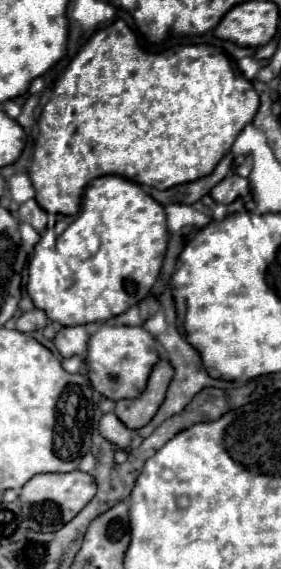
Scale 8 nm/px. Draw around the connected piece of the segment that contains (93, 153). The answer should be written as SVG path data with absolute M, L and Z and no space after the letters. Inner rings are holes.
M116 20L84 44L42 108L40 134L28 168L36 202L50 214L72 216L80 210L88 182L98 176L118 174L158 190L204 178L228 154L242 128L254 120L258 104L252 84L216 46L178 46L150 56L138 46L126 22Z

